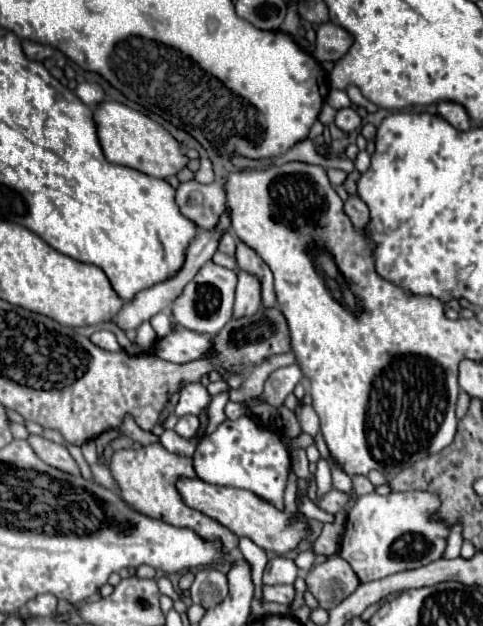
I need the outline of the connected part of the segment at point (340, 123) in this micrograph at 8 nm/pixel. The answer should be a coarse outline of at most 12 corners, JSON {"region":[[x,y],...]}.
{"region":[[341,109],[335,125],[345,133],[361,127],[361,117],[353,109]]}

